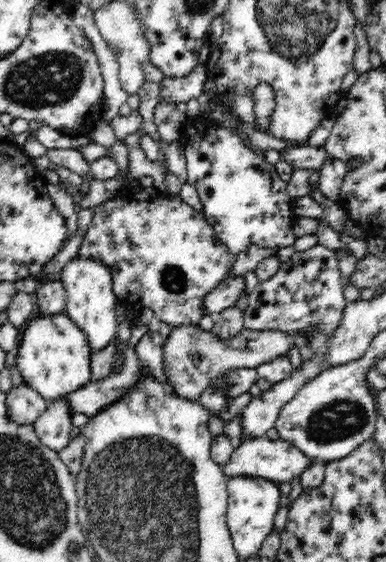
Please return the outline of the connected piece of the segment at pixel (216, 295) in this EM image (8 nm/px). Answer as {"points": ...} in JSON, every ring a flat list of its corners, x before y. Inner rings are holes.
{"points":[[234,276,234,278,225,279,212,292,208,292,204,296,203,308,205,313,215,317,226,308,234,307,238,300,240,300,240,296,245,294,245,290,244,277]]}

